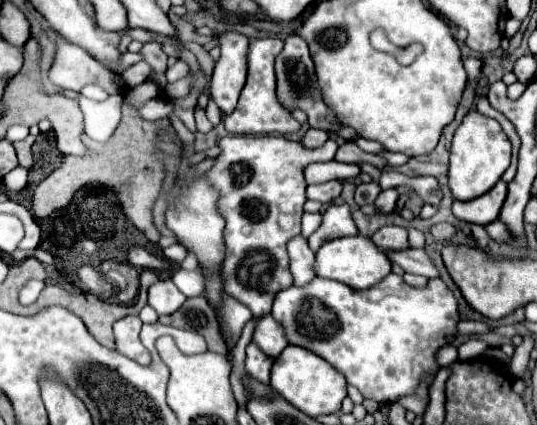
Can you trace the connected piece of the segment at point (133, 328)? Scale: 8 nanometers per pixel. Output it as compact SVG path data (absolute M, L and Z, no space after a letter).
M128 315L116 321L114 325L114 337L116 337L116 351L138 361L140 365L150 363L150 353L148 349L140 343L140 327L142 321L138 315Z

